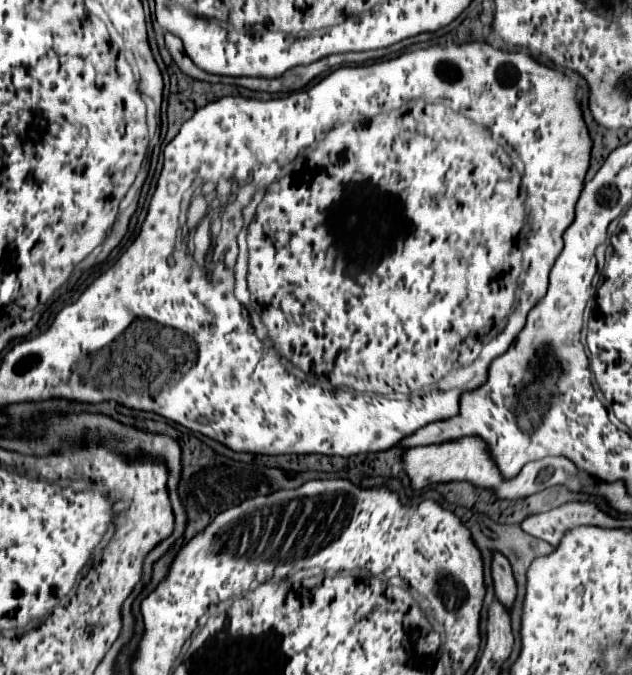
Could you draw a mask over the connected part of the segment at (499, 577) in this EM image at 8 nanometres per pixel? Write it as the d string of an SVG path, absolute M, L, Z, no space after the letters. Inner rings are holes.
M495 553L491 571L493 571L493 581L495 581L495 595L501 601L501 605L505 605L505 609L509 611L517 597L517 585L511 573L511 565L501 553Z

